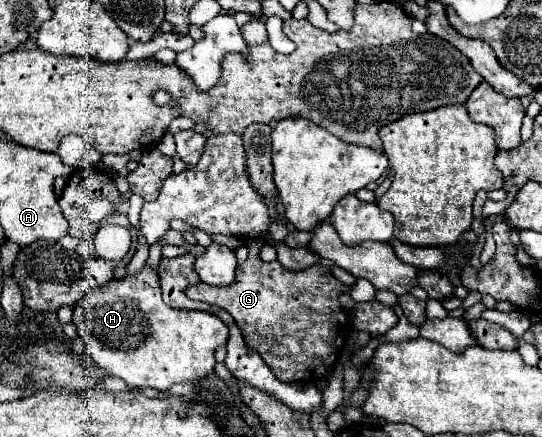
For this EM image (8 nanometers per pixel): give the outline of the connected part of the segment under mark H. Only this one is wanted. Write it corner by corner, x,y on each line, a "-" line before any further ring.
143,267
125,279
113,279
99,289
83,295
73,307
73,323
97,367
113,377
121,377
131,387
153,387
167,391
175,383
195,383
215,367
215,349
227,343
229,329
215,315
207,311
189,311
167,307
161,299
157,267

